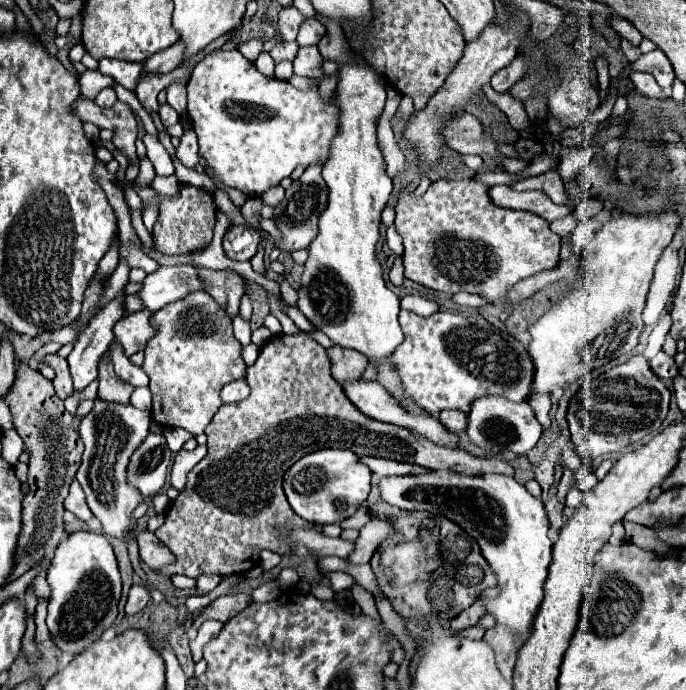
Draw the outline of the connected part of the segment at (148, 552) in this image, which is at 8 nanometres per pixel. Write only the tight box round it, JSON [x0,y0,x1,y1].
[137,530,173,572]

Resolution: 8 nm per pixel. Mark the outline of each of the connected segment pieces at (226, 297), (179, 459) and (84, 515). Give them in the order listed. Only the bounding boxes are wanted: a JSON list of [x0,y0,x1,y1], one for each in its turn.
[[197,268,245,318],[171,446,207,490],[65,480,93,522]]

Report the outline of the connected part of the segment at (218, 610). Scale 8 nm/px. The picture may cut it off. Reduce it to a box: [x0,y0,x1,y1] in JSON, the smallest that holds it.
[193,594,251,628]

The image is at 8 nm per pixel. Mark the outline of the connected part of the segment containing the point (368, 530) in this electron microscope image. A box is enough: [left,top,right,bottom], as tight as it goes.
[345,518,393,564]

